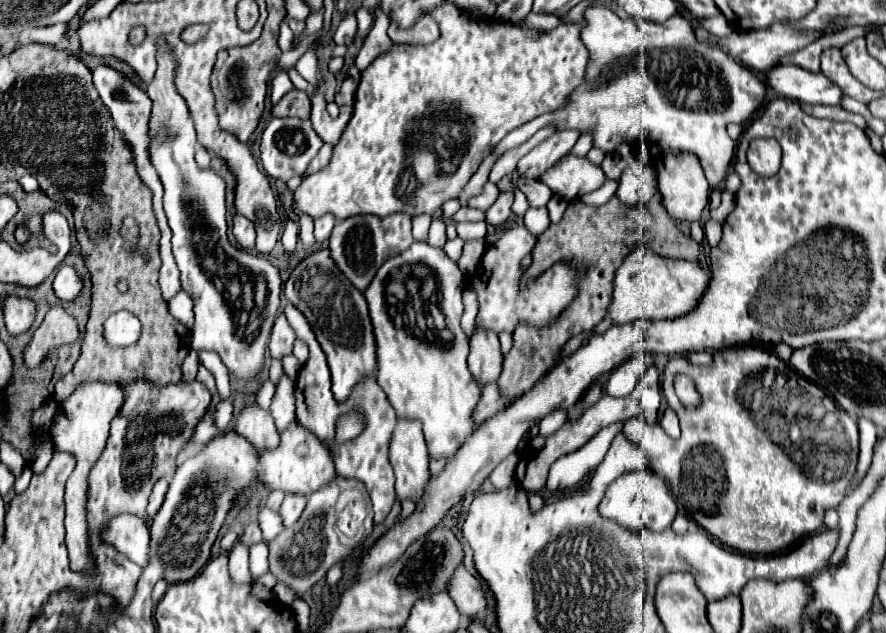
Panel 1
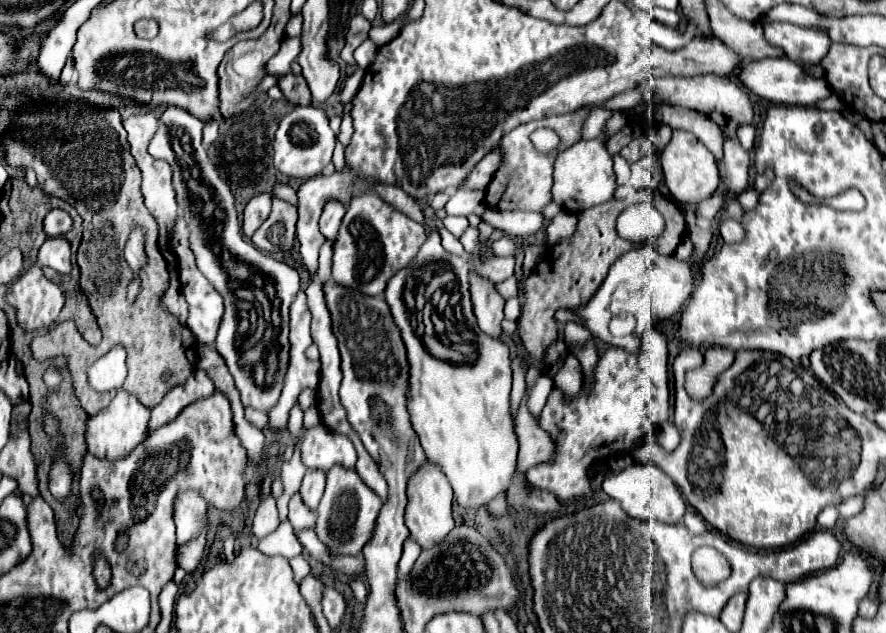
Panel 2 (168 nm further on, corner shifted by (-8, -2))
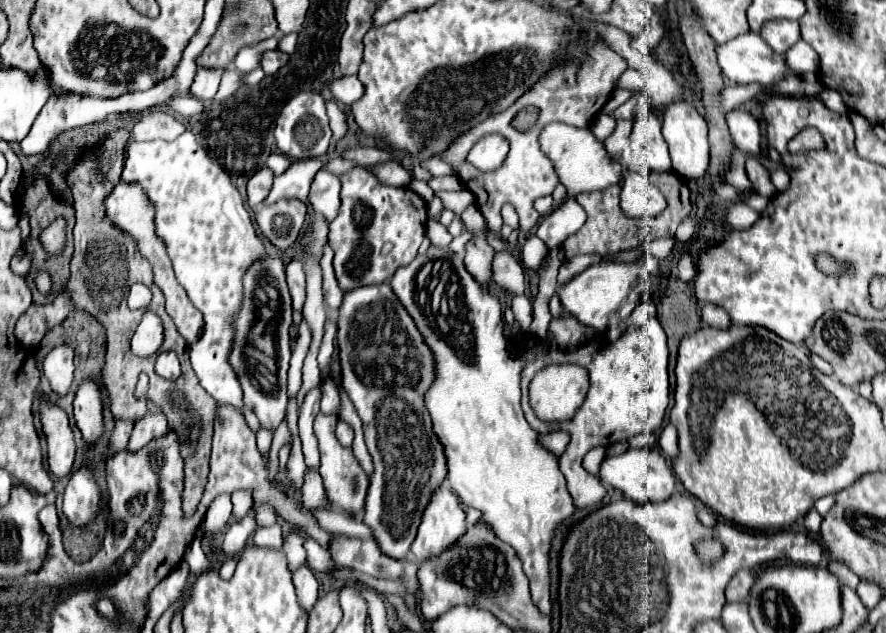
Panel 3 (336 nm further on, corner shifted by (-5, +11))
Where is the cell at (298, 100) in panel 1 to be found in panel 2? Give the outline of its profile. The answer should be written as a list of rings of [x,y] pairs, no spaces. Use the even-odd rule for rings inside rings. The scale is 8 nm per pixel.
[[[285,74],[285,76],[279,76],[277,80],[277,86],[281,88],[283,96],[295,104],[295,106],[309,106],[311,104],[311,92],[309,92],[309,86],[305,84],[305,78],[301,74]]]

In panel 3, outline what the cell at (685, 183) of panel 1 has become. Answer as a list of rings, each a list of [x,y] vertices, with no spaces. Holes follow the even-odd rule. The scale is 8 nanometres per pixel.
[[[672,103],[662,113],[662,135],[668,143],[672,171],[682,179],[702,179],[710,163],[710,145],[708,145],[708,125],[698,115],[698,111],[688,103]]]

